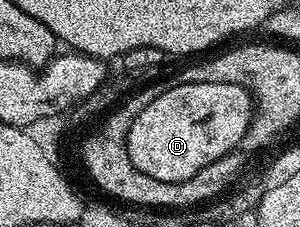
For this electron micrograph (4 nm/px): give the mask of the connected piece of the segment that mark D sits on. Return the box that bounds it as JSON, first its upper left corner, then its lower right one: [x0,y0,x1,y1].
[128,83,253,183]

